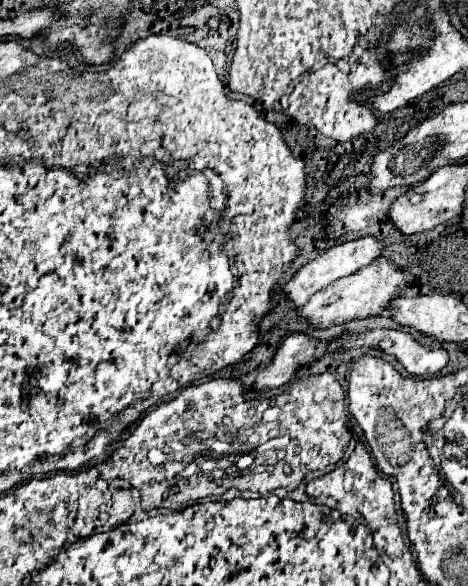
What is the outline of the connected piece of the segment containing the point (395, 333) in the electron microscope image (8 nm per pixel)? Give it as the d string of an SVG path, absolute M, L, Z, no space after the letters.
M374 328L366 332L352 334L354 340L348 342L348 348L380 348L386 354L392 354L412 376L428 378L438 374L448 364L448 354L444 348L432 348L420 344L410 334L400 330Z

